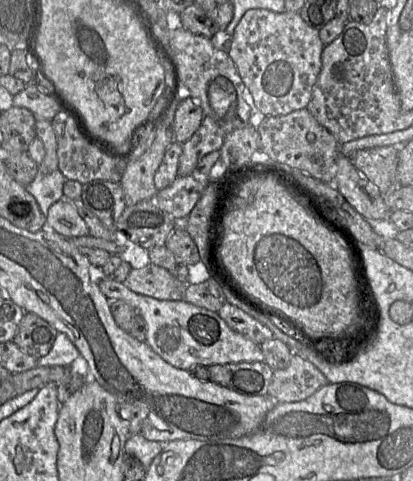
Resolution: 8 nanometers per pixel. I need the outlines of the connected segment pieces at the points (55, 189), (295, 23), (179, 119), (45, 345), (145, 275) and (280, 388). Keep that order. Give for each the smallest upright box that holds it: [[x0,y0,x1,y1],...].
[[25,166,66,217],[228,9,324,116],[172,97,203,142],[12,313,58,359],[122,263,187,300],[268,354,328,402]]

